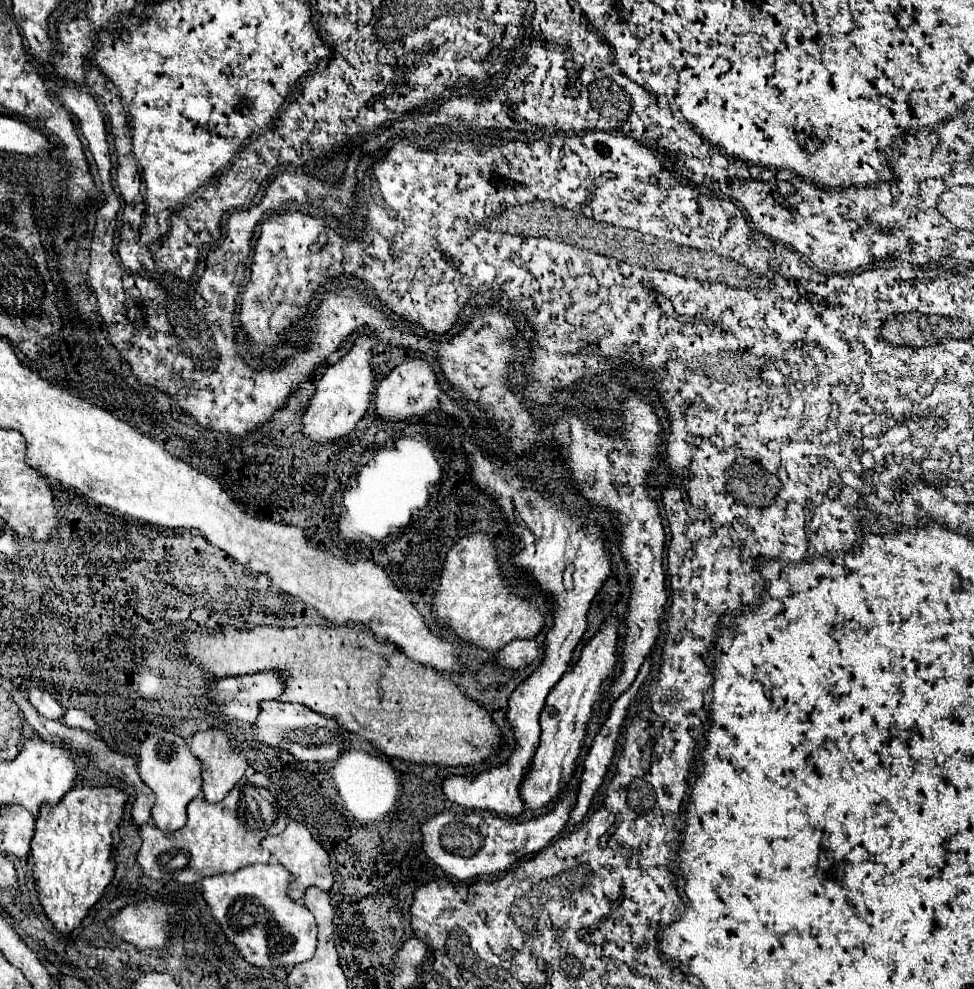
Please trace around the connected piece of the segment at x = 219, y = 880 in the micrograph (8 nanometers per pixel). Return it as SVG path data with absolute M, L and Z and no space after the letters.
M280 863L250 865L230 875L202 879L202 897L222 933L246 963L258 969L294 967L312 959L316 951L316 923L302 903L288 897L290 873Z

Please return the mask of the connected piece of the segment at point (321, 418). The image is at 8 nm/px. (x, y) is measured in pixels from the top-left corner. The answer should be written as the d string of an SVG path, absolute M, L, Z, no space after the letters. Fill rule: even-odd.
M370 337L356 339L354 347L338 363L330 365L320 381L316 381L316 391L310 399L306 413L302 415L302 433L312 443L318 443L318 445L334 443L336 439L348 435L366 413L372 391L376 387L374 371L370 367L372 347L374 347L374 341Z

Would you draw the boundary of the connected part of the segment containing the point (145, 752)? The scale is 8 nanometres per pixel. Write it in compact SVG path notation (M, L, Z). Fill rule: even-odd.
M162 731L154 737L148 737L140 745L140 761L138 761L138 775L146 787L152 789L156 795L152 807L152 821L162 831L178 831L186 825L186 805L200 793L202 779L200 779L200 763L194 759L188 743L168 731Z

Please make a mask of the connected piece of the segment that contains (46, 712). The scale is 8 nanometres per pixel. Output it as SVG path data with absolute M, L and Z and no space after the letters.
M34 689L34 707L40 715L44 715L46 719L54 719L54 721L60 721L62 715L64 715L64 707L62 703L58 701L56 693L50 693L50 691L42 691L42 689Z

